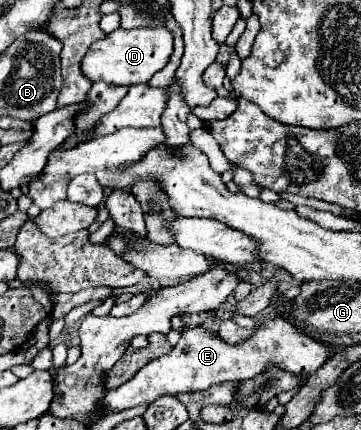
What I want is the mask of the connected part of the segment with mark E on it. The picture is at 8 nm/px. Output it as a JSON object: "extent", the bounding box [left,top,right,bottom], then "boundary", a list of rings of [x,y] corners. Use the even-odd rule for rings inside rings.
{"extent":[102,316,330,414],"boundary":[[[280,316],[274,320],[264,320],[250,338],[238,344],[224,342],[218,332],[208,330],[204,326],[188,328],[186,332],[182,332],[178,344],[172,348],[170,354],[148,362],[146,366],[142,366],[142,370],[136,372],[134,378],[106,392],[102,398],[102,414],[120,412],[120,410],[136,408],[136,406],[148,406],[154,400],[162,396],[170,396],[170,394],[202,392],[214,384],[252,378],[254,374],[262,372],[270,364],[278,364],[280,368],[294,374],[300,374],[300,372],[312,374],[328,360],[328,356],[330,356],[330,350],[324,344],[308,338],[306,334],[296,332]]]}

